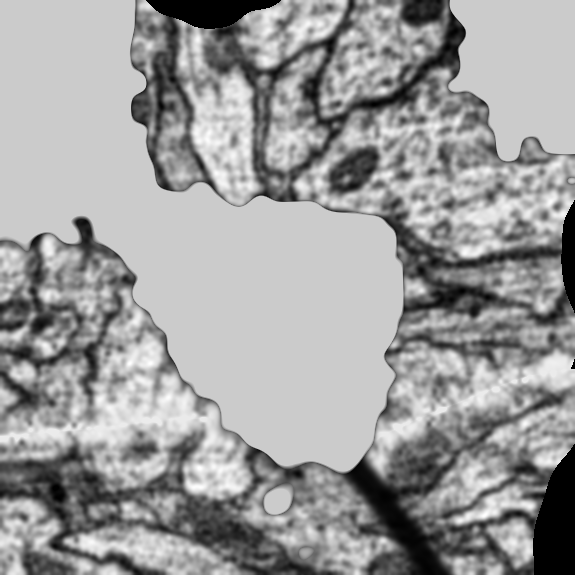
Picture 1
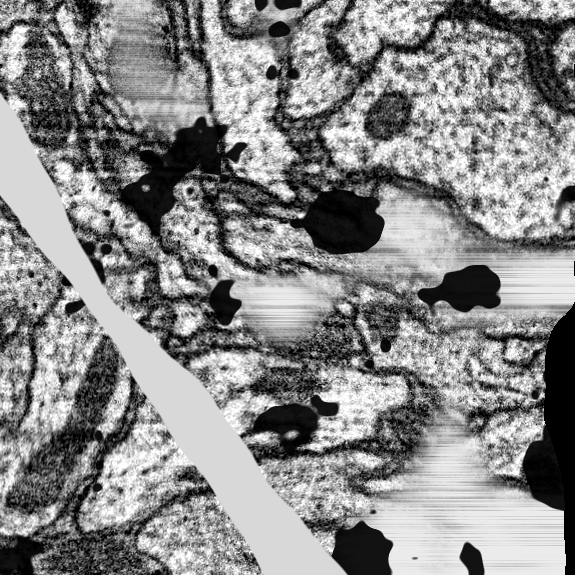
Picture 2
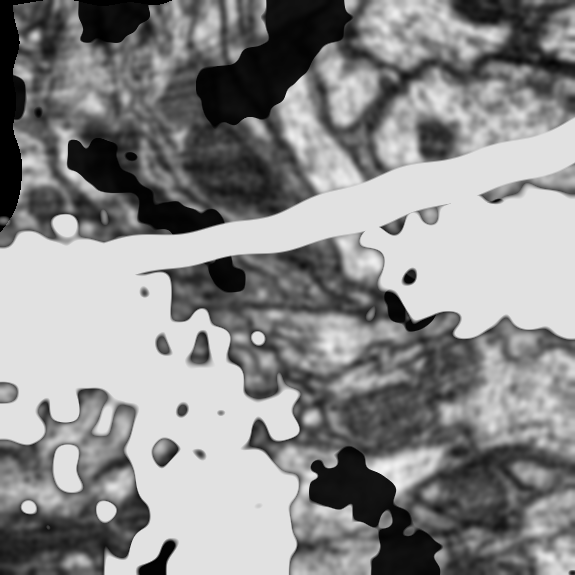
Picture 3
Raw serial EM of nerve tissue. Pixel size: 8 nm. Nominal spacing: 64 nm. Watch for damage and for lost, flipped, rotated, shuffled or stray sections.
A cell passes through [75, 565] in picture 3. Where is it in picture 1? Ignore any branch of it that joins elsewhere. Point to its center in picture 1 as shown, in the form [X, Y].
[96, 512]

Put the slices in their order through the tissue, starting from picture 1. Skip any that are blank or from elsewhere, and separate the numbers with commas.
1, 2, 3

